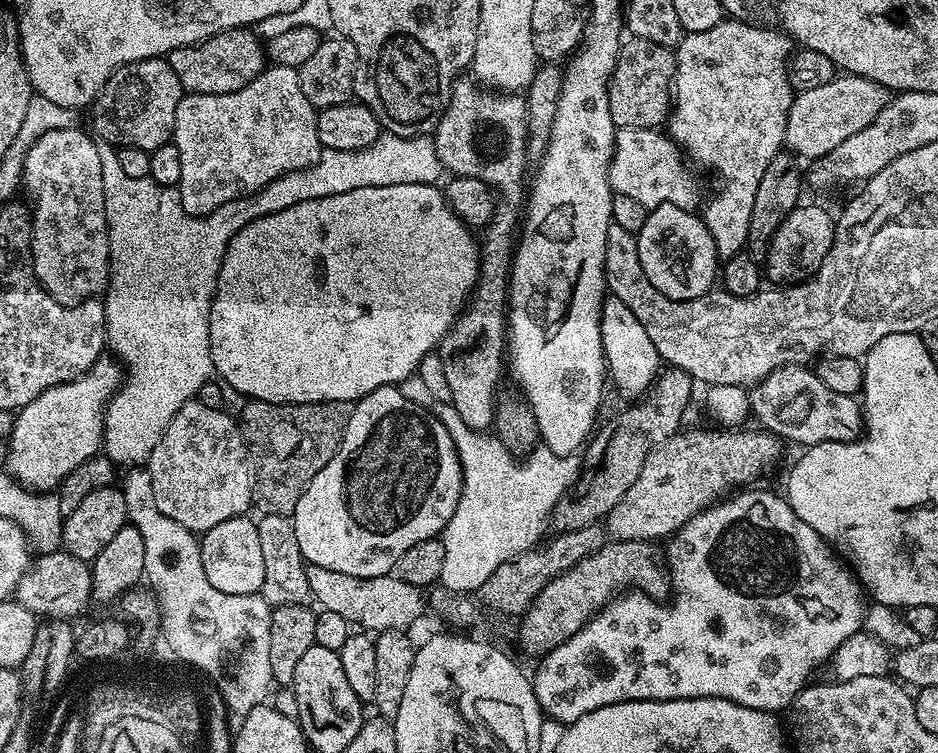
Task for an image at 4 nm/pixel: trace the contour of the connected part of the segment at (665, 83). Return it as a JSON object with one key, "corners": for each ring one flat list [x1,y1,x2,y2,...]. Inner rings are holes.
{"corners":[[628,38,620,45,620,56,612,75,612,87,608,89,610,114,617,129,654,128,659,129,667,121,674,103,674,81,676,78,676,58,673,49,663,48,649,40]]}

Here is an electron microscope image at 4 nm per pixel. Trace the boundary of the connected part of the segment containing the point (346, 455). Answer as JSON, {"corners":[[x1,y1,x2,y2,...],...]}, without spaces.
{"corners":[[399,387,379,388,353,403,350,422,346,426,346,434,342,438,340,448,334,454,334,458,330,458,330,462,326,462,326,466,322,466,322,470,318,470,318,474,314,474,310,486,306,486,306,494,302,494,302,498,298,498,298,506,290,517,294,526,294,535,298,538,298,550,302,550,304,559,309,565,322,566,322,570,338,570,338,574,354,574,358,578,387,576,395,569,398,558,402,558,402,554,406,554,406,550,410,550,410,546,418,546,418,542,437,539,443,533,450,518,454,518,454,510,458,510,458,500,462,494,463,485,464,475,460,458,446,426,437,416,433,416,431,411,411,404,400,393]]}

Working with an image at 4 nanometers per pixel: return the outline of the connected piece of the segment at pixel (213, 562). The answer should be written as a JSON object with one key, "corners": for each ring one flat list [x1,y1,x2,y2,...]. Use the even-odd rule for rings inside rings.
{"corners":[[245,514,226,518,226,522,218,522,218,526,214,526,199,537,203,569,206,570,206,576,210,578,211,585,217,590,222,590,223,594,254,595,264,587,266,565,262,562,258,523,255,519,251,520,250,517,251,515]]}

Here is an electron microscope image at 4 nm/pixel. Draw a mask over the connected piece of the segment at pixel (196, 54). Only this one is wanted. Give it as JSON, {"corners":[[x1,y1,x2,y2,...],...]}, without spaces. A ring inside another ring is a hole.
{"corners":[[232,28,196,44,169,52,168,64,178,74,180,87,188,94,234,94,257,80,266,67,266,48,261,37,248,28]]}

